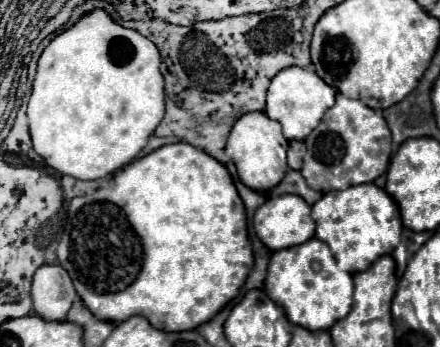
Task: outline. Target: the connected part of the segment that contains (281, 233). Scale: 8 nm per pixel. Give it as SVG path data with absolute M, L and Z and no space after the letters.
M283 194L283 196L269 198L263 206L257 208L253 226L261 242L271 250L283 250L285 246L297 246L301 242L307 242L315 234L315 220L311 218L311 208L297 194Z

